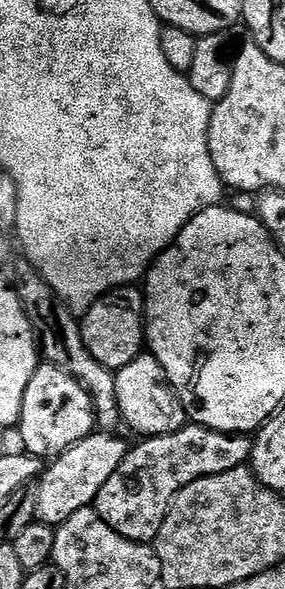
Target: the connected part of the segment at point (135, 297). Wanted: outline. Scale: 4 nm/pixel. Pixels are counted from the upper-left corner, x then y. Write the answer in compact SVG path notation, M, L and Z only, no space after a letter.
M135 286L113 288L93 302L81 316L79 329L89 354L113 373L129 366L129 362L133 362L145 348L145 296L137 289Z

